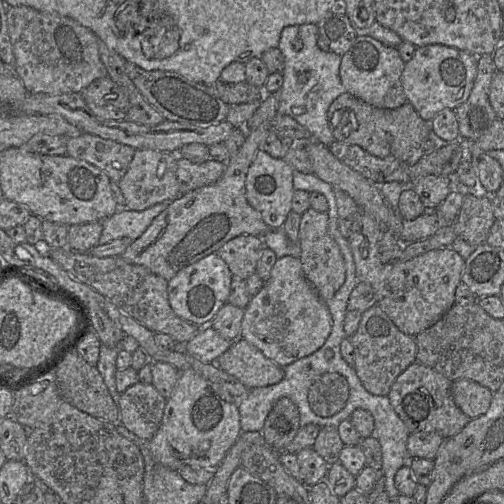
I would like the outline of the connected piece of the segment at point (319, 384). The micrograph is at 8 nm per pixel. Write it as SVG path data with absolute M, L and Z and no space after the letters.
M335 372L321 375L308 391L310 408L320 417L331 417L340 412L345 407L348 398L347 379Z

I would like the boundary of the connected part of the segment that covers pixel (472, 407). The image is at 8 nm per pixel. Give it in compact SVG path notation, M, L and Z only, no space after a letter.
M470 379L453 381L451 393L456 405L471 419L488 411L494 394L487 387Z

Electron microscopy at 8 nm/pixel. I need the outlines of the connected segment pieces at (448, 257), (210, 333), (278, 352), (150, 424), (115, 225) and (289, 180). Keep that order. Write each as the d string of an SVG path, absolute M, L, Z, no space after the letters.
M362 211L352 217L352 235L347 240L355 262L356 278L372 286L376 304L397 328L415 337L435 324L455 304L455 290L461 282L465 259L451 247L446 247L428 251L408 261L382 263L378 257L378 242L383 231L372 216Z
M210 324L202 327L183 345L183 350L202 363L215 363L232 344L222 337Z
M299 257L277 258L268 279L244 308L240 337L258 348L268 359L285 367L318 350L332 328L329 308L307 281Z
M137 382L120 394L120 422L142 440L150 440L162 421L166 400L153 384Z
M164 200L144 210L129 210L120 207L114 214L102 221L103 229L98 244L103 245L121 237L137 239L152 220L172 201Z
M259 149L248 168L245 187L249 204L257 210L271 229L281 229L292 211L294 169L283 158L274 158Z

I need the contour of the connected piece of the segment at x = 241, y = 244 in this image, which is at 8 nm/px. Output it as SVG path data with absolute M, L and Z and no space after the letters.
M238 235L221 245L215 253L225 261L232 277L246 280L255 272L263 247L259 236Z

